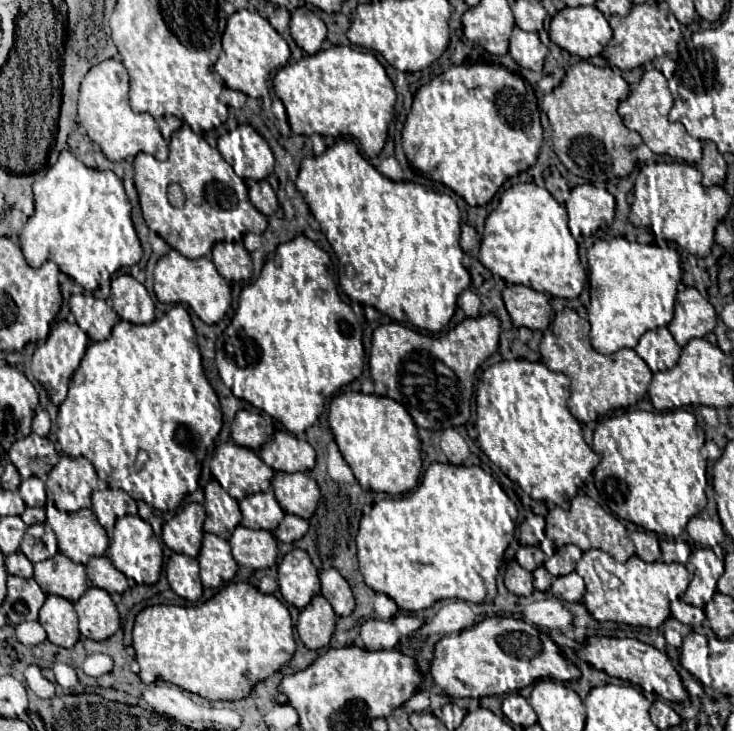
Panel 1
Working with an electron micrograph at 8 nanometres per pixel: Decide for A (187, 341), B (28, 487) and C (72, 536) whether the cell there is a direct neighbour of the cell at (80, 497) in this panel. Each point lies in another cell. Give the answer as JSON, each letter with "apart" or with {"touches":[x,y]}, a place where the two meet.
{"A":{"touches":[87,459]},"B":{"touches":[45,491]},"C":{"touches":[67,511]}}

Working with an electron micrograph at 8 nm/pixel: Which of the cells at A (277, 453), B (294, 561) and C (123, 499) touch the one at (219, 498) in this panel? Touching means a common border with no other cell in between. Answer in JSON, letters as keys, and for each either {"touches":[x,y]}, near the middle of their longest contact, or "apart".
{"A":"apart","B":"apart","C":"apart"}

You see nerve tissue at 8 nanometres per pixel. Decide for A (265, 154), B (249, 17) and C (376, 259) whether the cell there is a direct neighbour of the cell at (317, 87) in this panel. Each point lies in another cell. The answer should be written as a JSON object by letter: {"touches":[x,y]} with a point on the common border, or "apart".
{"A":"apart","B":{"touches":[275,72]},"C":{"touches":[347,138]}}

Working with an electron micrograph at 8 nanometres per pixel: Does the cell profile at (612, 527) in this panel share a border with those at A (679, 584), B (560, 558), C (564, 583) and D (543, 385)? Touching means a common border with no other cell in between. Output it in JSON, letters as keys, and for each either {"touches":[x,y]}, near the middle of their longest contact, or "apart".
{"A":{"touches":[609,554]},"B":{"touches":[575,545]},"C":"apart","D":{"touches":[569,503]}}

